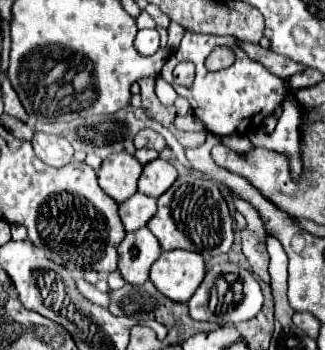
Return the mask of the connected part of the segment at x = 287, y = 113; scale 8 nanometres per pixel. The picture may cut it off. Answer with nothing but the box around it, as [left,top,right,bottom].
[248,95,302,182]

